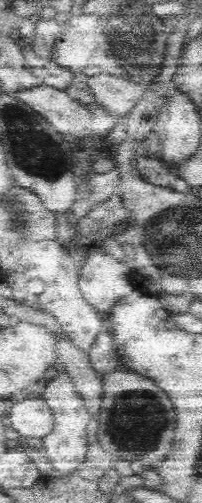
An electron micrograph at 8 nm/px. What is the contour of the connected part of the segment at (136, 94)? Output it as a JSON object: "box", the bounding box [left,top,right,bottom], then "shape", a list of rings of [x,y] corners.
{"box":[86,73,144,121],"shape":[[[105,73],[92,76],[86,84],[95,98],[96,106],[114,121],[125,120],[139,104],[144,93],[144,86],[139,82]]]}

